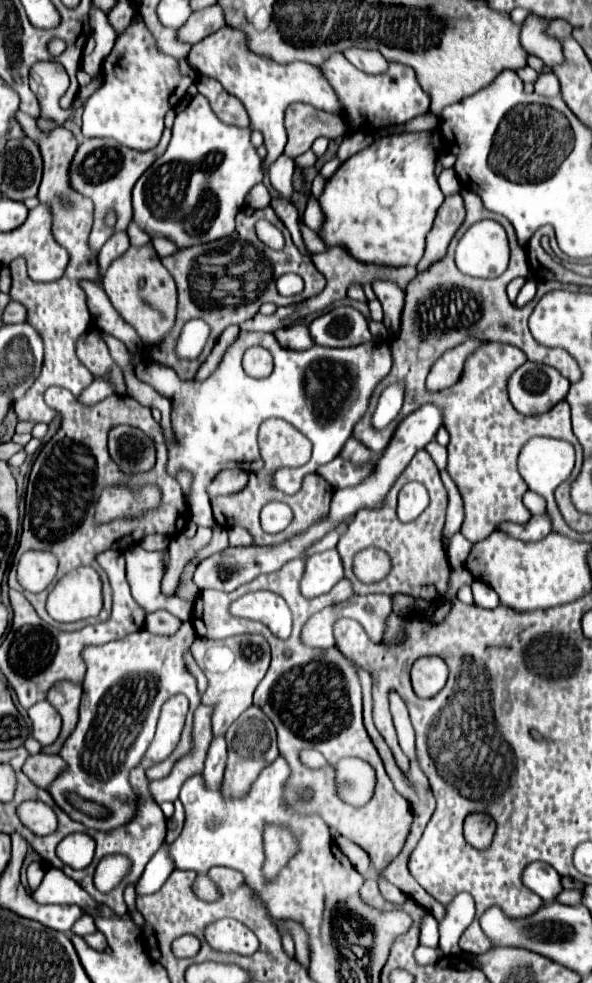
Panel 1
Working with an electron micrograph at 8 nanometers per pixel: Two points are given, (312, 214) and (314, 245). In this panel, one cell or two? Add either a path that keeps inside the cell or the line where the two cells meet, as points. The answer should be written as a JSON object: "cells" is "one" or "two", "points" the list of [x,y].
{"cells":"two","points":[[302,217],[304,219],[304,222],[306,223],[306,226],[309,226],[314,232],[320,233]]}

